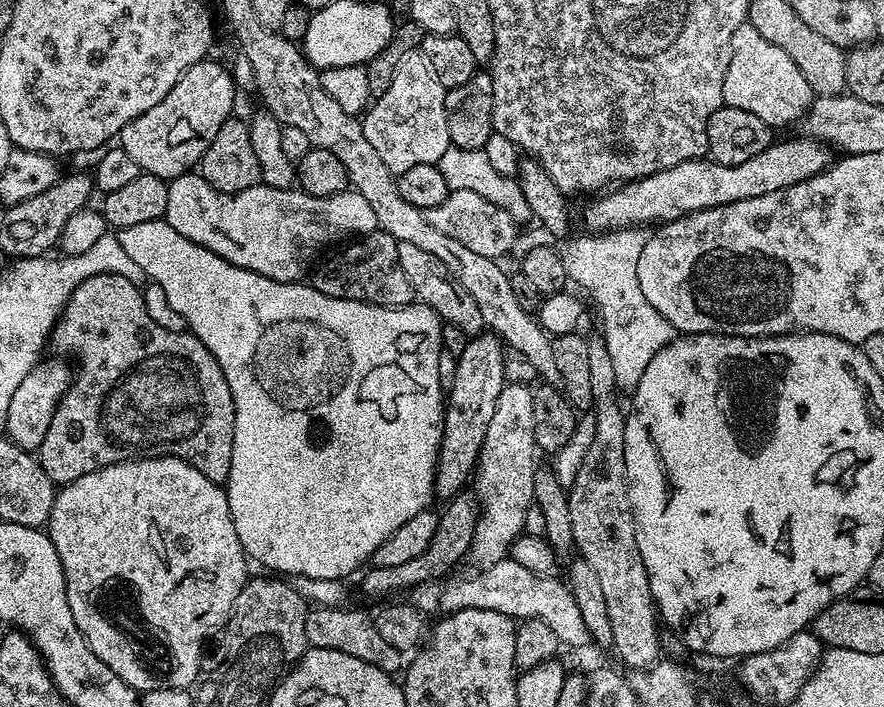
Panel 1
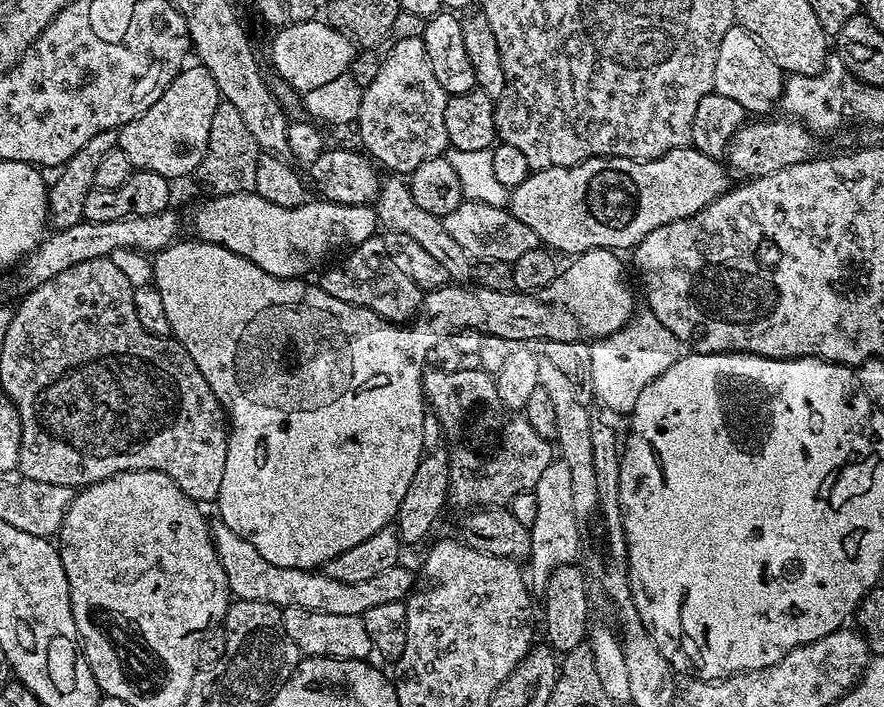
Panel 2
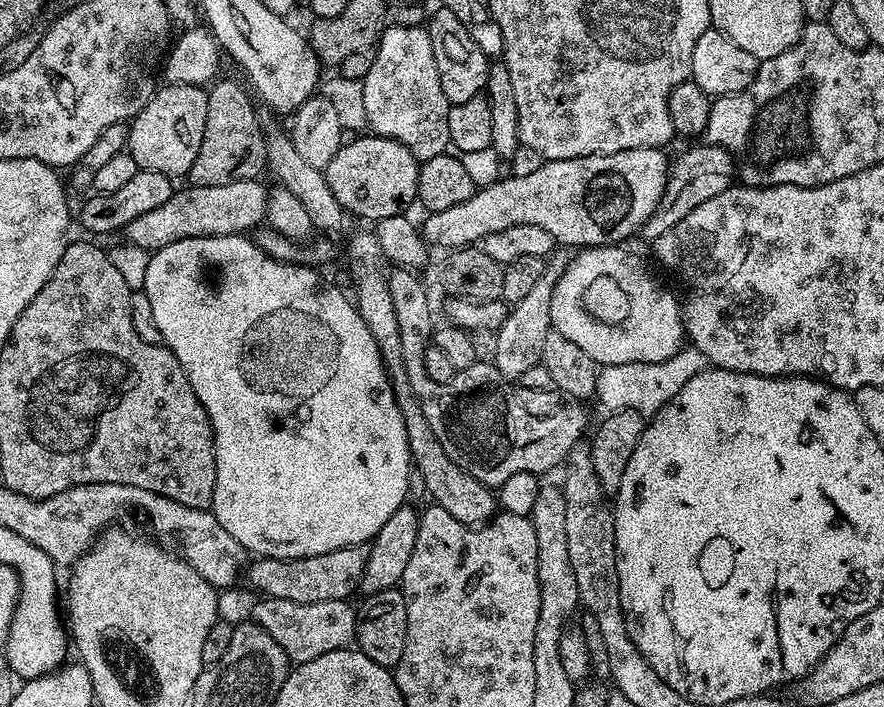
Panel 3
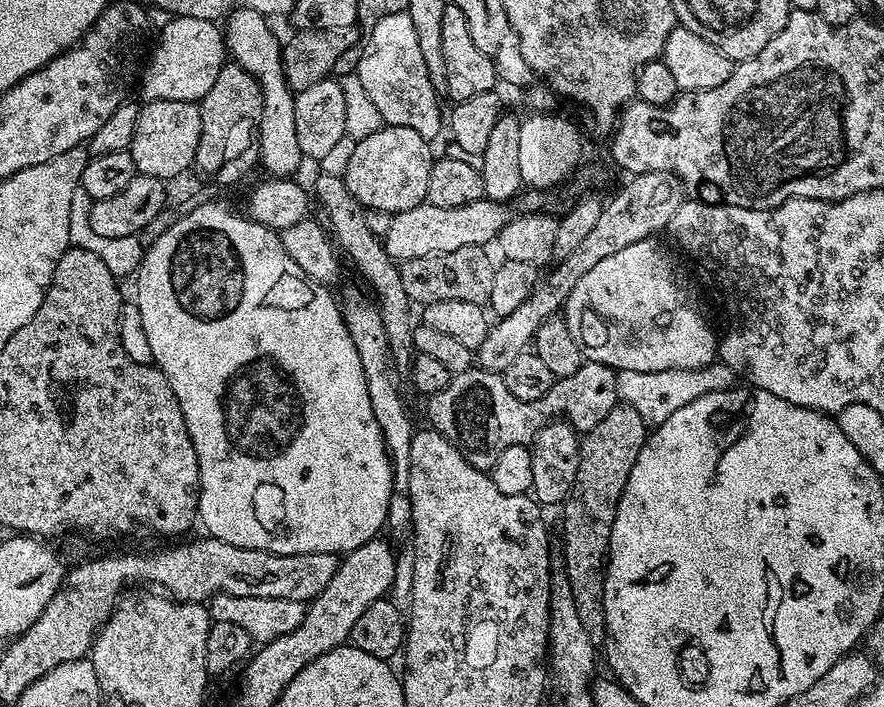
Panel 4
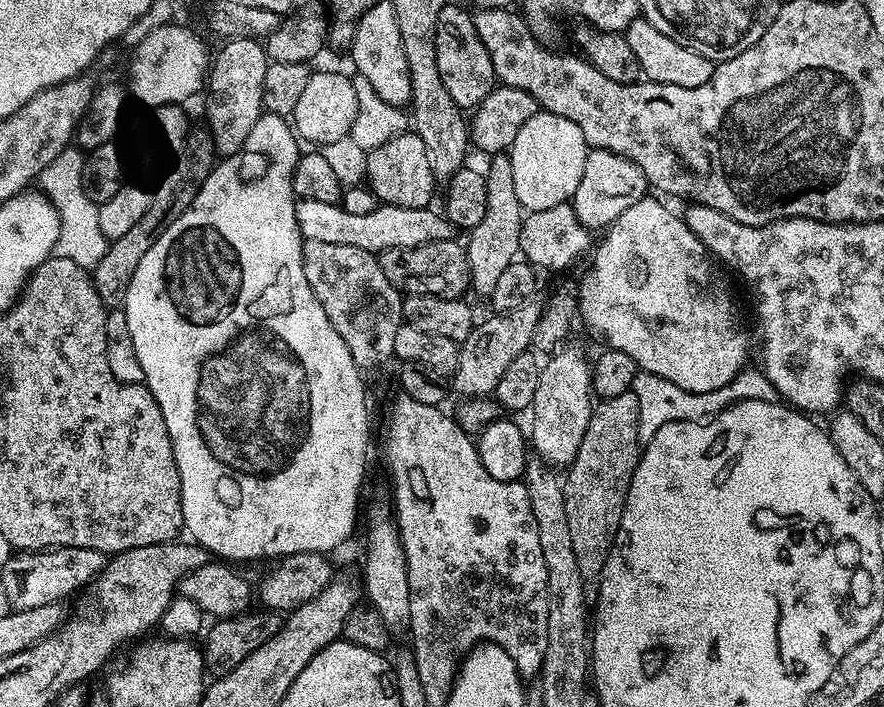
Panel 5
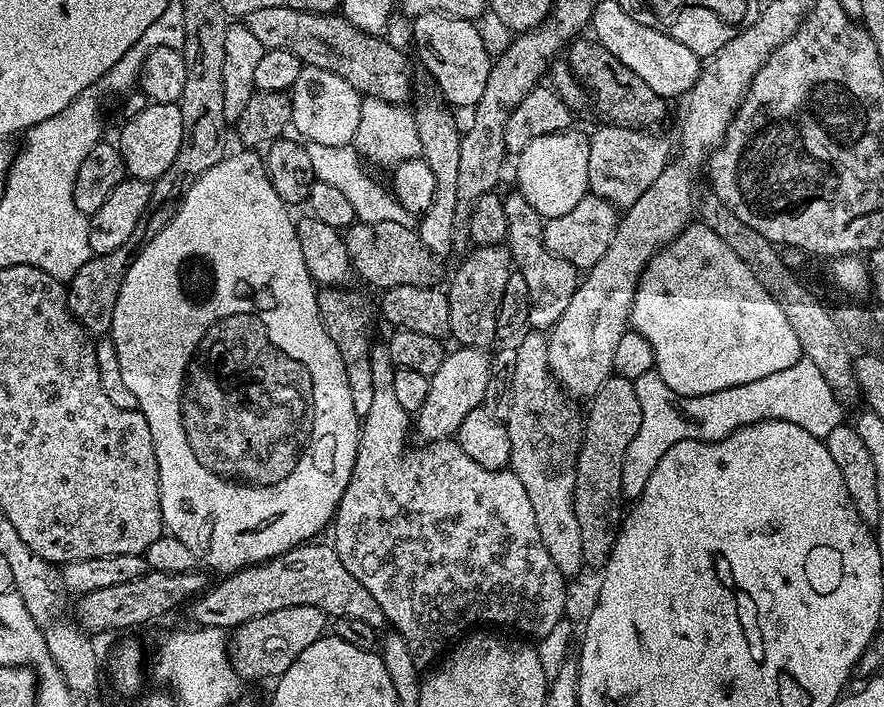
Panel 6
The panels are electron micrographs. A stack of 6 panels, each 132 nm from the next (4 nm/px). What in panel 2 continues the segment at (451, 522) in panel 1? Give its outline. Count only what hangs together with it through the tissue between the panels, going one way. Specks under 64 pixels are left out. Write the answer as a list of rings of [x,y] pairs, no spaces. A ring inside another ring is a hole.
[[[465,366],[456,372],[439,372],[429,367],[424,374],[424,399],[436,411],[444,432],[448,435],[448,473],[450,486],[448,494],[451,503],[463,510],[477,508],[502,508],[508,506],[516,495],[531,492],[554,459],[553,441],[542,438],[534,431],[534,426],[523,415],[513,414],[501,404],[493,373],[479,366]]]

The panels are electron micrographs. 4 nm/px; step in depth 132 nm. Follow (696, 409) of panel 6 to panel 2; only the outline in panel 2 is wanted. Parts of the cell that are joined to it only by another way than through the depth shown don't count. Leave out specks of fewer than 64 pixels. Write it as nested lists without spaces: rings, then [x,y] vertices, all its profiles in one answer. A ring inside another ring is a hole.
[[[637,311],[614,334],[591,341],[592,395],[612,412],[631,414],[634,402],[638,402],[638,394],[642,394],[642,390],[646,390],[646,386],[650,386],[658,374],[666,374],[666,370],[670,370],[681,355],[680,339],[666,330],[653,312]]]

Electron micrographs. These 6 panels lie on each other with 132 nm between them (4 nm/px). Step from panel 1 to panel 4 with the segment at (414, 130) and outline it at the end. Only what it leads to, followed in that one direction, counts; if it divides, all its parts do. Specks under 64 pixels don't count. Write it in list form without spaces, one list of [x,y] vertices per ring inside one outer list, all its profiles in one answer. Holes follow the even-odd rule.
[[[395,12],[379,17],[375,21],[368,44],[363,45],[362,62],[358,62],[355,75],[362,82],[366,94],[370,94],[378,114],[382,114],[385,125],[410,126],[418,130],[422,138],[435,141],[440,132],[440,104],[438,93],[432,87],[422,54],[418,50],[418,34],[414,34],[414,22],[407,12]]]

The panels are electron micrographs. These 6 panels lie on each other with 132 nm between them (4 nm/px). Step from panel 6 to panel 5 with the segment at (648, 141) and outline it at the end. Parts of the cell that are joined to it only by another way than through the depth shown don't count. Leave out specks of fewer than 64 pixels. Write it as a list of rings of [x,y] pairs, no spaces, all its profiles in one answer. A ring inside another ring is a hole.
[[[593,148],[586,158],[586,170],[582,170],[582,182],[578,182],[578,190],[574,190],[570,203],[582,226],[589,230],[604,230],[649,192],[648,179],[634,162],[608,150]]]

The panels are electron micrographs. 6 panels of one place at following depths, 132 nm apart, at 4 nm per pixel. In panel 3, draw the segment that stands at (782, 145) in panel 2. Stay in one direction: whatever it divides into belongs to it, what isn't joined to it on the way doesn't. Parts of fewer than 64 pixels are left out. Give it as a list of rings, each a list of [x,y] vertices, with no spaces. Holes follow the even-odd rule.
[[[707,142],[693,144],[696,144],[693,148],[686,149],[677,160],[671,161],[666,190],[662,194],[659,206],[654,210],[652,217],[644,223],[642,229],[642,236],[645,236],[648,242],[654,242],[662,234],[666,234],[666,230],[670,230],[678,222],[682,222],[682,218],[686,218],[686,214],[690,214],[690,210],[694,210],[694,206],[702,206],[702,202],[733,187],[732,175],[735,172],[737,175],[738,164],[732,153],[727,152],[725,148],[718,147],[717,144]]]

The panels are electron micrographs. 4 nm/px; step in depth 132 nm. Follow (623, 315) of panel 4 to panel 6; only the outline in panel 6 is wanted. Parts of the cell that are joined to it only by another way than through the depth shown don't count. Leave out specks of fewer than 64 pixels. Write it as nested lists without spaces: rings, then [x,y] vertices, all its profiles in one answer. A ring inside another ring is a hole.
[[[699,222],[689,223],[684,231],[679,232],[667,246],[661,248],[644,267],[644,273],[640,276],[634,294],[630,324],[634,331],[642,334],[642,338],[646,338],[654,349],[656,359],[654,370],[662,378],[662,382],[666,382],[666,386],[670,386],[674,394],[683,396],[698,397],[702,394],[714,394],[718,390],[730,390],[730,386],[746,386],[750,382],[758,382],[758,378],[766,378],[766,374],[778,374],[778,370],[787,370],[788,367],[794,366],[794,362],[802,359],[798,334],[794,334],[794,326],[790,326],[782,306],[778,306],[778,302],[774,302],[766,286],[762,286],[758,278],[754,278],[754,270],[750,270],[750,266],[746,266],[746,262],[742,262],[742,258],[738,258],[738,254],[734,254],[734,250],[730,250],[730,246],[726,246],[726,242],[718,238],[714,230],[710,230],[710,226]]]

